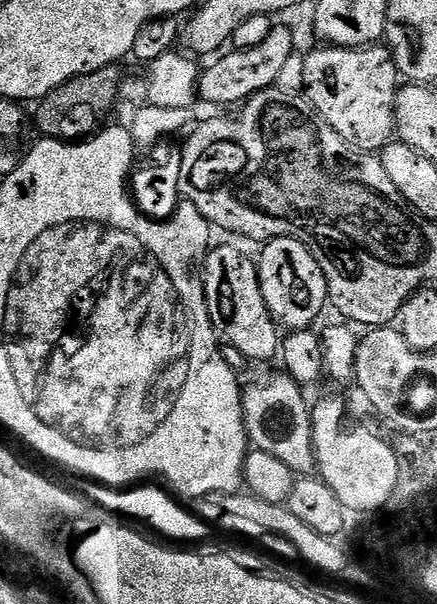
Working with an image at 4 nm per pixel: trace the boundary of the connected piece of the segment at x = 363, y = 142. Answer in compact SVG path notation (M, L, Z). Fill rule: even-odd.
M318 46L305 53L305 59L304 95L320 118L358 151L381 153L396 132L394 100L400 87L400 73L389 47Z

